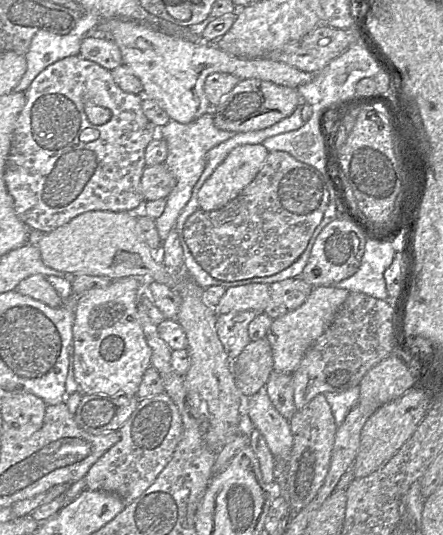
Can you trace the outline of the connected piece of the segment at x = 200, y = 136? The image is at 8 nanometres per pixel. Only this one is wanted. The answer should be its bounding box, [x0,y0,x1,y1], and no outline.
[155,110,236,242]

